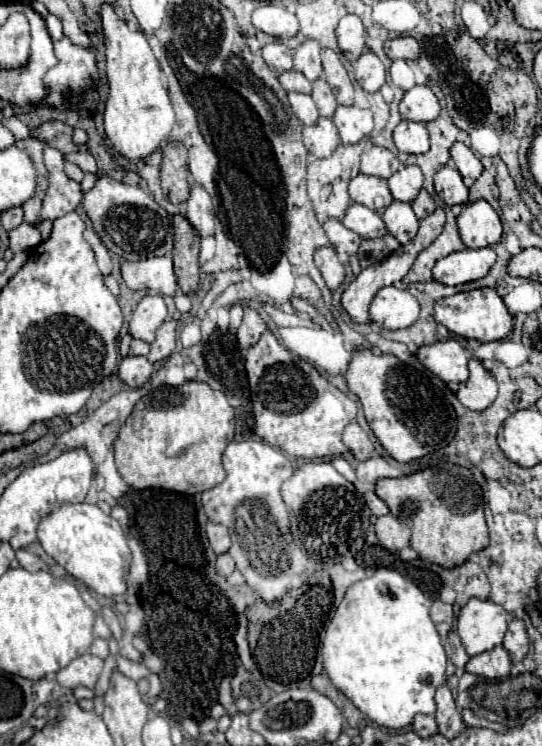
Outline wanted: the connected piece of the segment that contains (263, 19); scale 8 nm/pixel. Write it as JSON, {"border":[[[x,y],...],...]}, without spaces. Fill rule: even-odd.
{"border":[[[265,5],[253,13],[253,25],[257,31],[271,35],[275,39],[291,39],[299,31],[299,21],[293,13],[283,7]]]}

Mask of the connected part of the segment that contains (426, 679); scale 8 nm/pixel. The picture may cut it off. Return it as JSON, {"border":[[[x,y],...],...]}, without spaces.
{"border":[[[377,569],[371,577],[353,583],[326,627],[322,643],[323,667],[331,683],[373,723],[405,729],[417,713],[435,713],[435,691],[445,683],[445,649],[429,619],[431,599],[399,571]]]}

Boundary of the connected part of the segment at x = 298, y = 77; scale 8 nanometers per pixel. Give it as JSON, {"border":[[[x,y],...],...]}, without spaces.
{"border":[[[271,69],[275,75],[277,75],[277,79],[281,81],[281,85],[283,85],[283,89],[289,93],[289,91],[297,91],[297,93],[311,93],[311,81],[307,81],[305,79],[305,75],[301,75],[299,71],[285,71],[285,73],[281,73],[281,77],[279,77],[279,73],[277,73],[274,69]]]}

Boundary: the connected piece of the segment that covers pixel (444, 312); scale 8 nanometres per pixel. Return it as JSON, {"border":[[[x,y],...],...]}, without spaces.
{"border":[[[475,289],[439,299],[437,307],[433,309],[433,317],[437,319],[437,323],[447,327],[447,331],[477,341],[497,341],[513,329],[513,317],[509,315],[507,307],[503,305],[503,299],[497,295],[495,289]]]}

